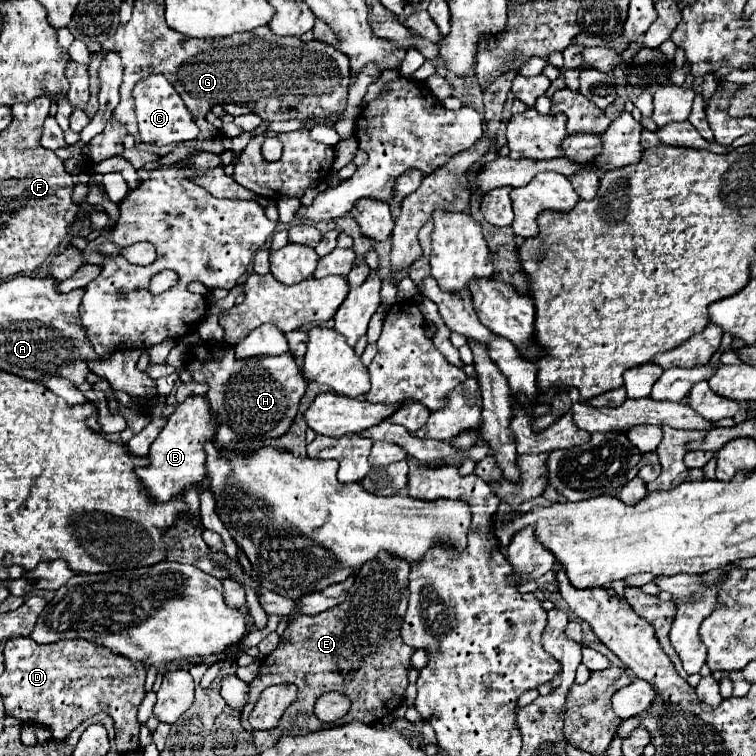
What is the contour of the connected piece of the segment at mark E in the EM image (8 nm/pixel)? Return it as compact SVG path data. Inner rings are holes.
M381 553L381 557L375 557L373 561L367 561L367 563L359 569L359 573L357 573L357 577L355 577L355 583L353 583L353 587L349 589L349 593L347 593L347 597L345 597L345 601L343 601L341 605L337 605L337 607L333 607L333 609L329 609L329 611L323 611L323 613L319 613L319 615L315 615L315 617L297 617L293 623L287 625L285 637L287 637L289 641L287 641L287 643L281 643L277 651L273 651L269 657L265 657L265 659L261 661L259 675L249 683L249 693L251 693L251 703L257 701L259 693L261 693L265 687L271 687L271 685L275 685L275 683L295 683L297 689L299 689L299 693L297 693L297 699L285 709L285 713L283 713L283 717L281 717L277 729L271 729L271 731L255 731L255 729L251 729L251 725L249 725L249 721L247 721L247 719L249 719L249 713L251 713L251 705L245 705L245 707L243 707L243 711L241 711L241 723L243 723L243 727L253 735L253 745L255 745L257 753L261 753L261 751L273 747L273 745L279 741L281 735L305 735L305 733L313 733L313 731L323 729L323 727L331 727L331 725L335 725L335 723L337 723L337 725L345 725L345 723L349 723L349 721L363 721L363 723L369 723L369 725L371 725L371 723L377 723L377 721L381 721L385 715L389 715L395 707L399 707L399 705L403 703L403 693L405 693L405 689L407 689L407 685L409 685L409 681L407 681L407 669L413 667L413 665L411 665L411 655L415 653L413 647L409 647L409 645L405 645L405 643L401 641L401 633L399 633L399 631L401 631L401 625L403 625L407 601L409 601L409 581L407 581L409 569L411 569L411 565L409 565L407 561L401 561L401 557L389 557L389 553ZM331 665L333 665L333 683L329 681L329 675L325 673ZM329 689L345 693L345 695L351 699L353 705L351 705L349 713L347 713L343 719L339 719L339 721L335 721L335 723L321 723L321 721L315 717L315 713L313 713L313 705L315 705L317 697L323 695L323 693L329 691Z

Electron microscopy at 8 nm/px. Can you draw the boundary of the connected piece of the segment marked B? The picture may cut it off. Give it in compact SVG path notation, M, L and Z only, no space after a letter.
M187 397L177 405L175 413L167 419L167 425L157 435L149 451L149 467L137 467L135 473L147 487L147 493L155 501L169 501L185 491L187 485L201 483L205 479L205 443L211 441L217 433L217 417L213 417L213 409L209 409L209 401L205 397Z

